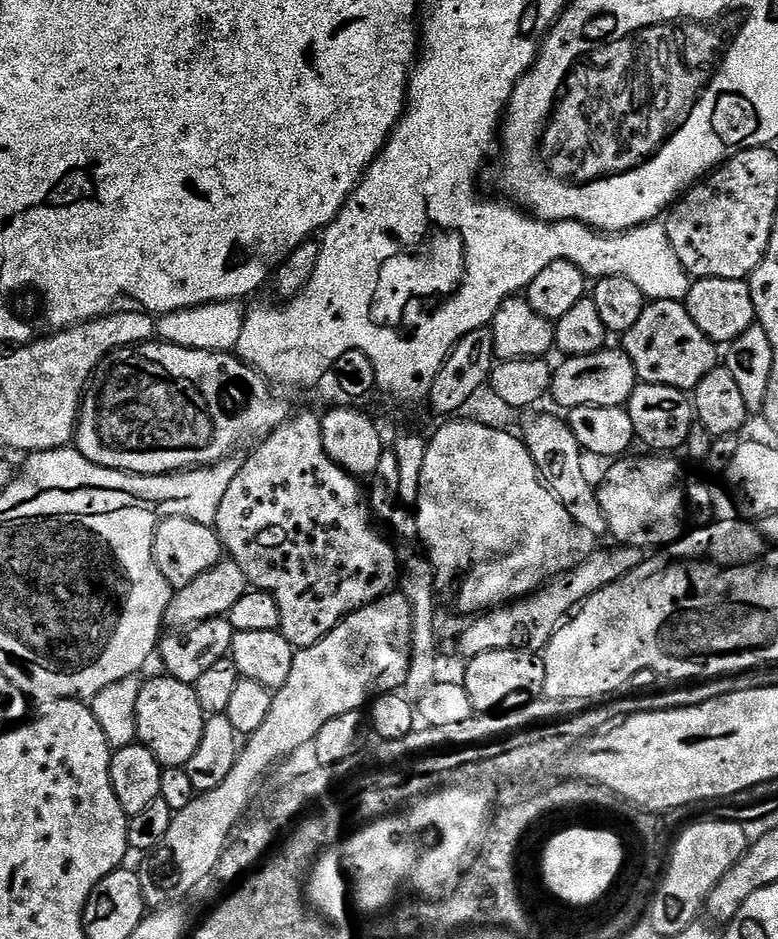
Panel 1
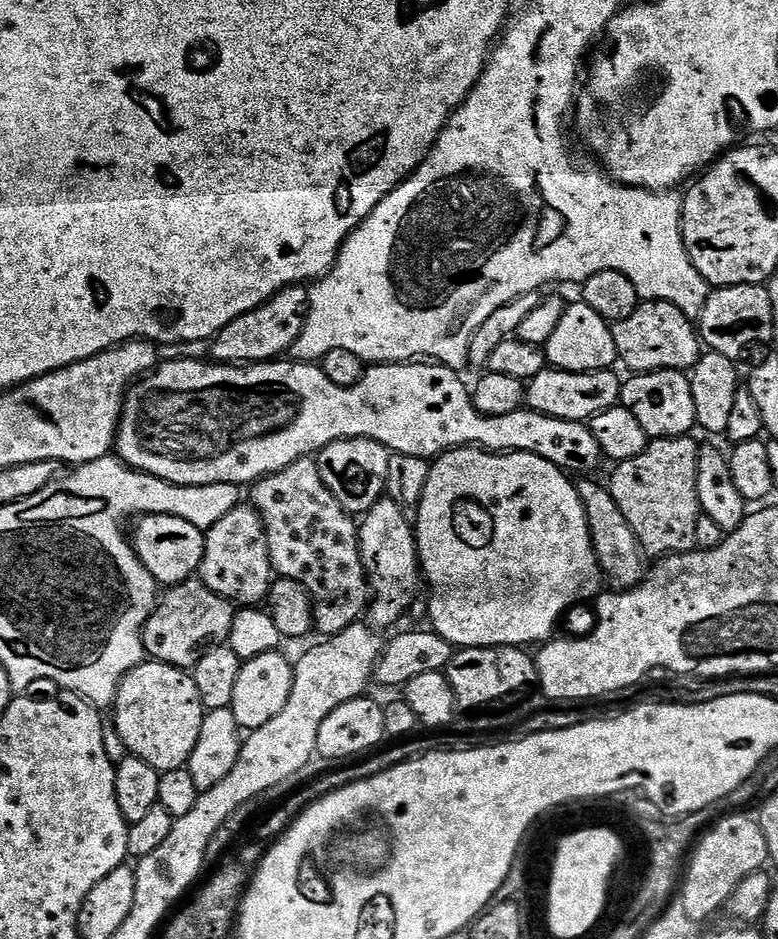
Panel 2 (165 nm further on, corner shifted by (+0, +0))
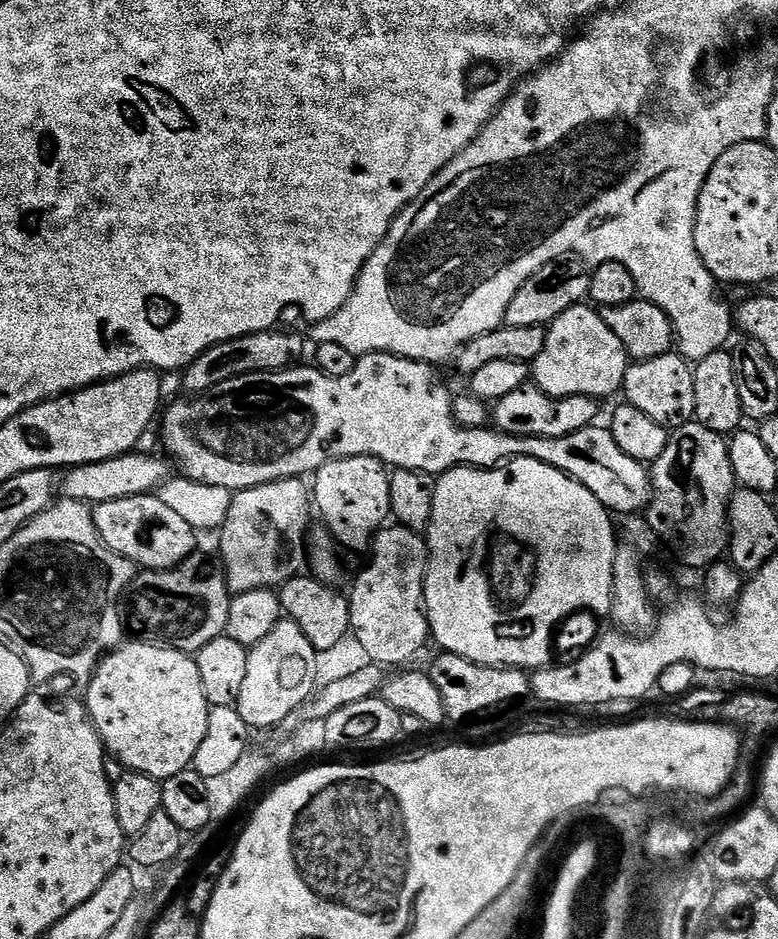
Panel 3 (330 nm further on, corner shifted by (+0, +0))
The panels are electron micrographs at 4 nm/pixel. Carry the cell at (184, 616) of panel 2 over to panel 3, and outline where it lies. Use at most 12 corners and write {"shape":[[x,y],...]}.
{"shape":[[193,554],[133,575],[137,641],[195,654],[225,635],[233,593]]}

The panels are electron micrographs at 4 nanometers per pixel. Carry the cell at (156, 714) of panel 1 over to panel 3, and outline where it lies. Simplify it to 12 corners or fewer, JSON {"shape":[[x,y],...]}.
{"shape":[[131,643],[86,684],[125,769],[189,771],[210,705],[189,653]]}

